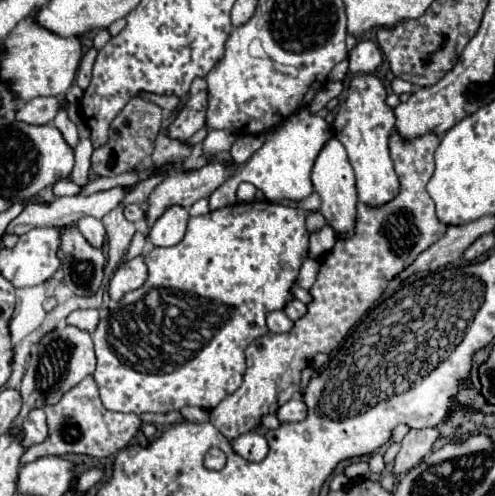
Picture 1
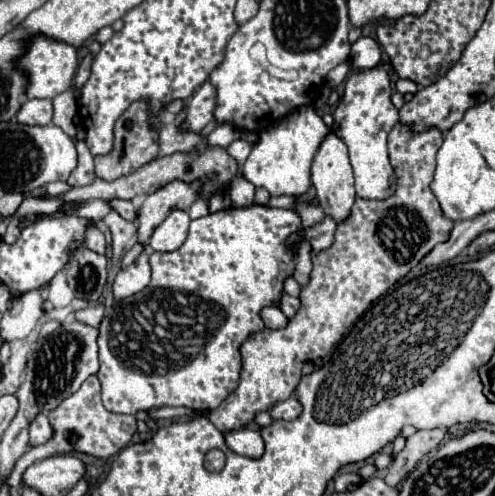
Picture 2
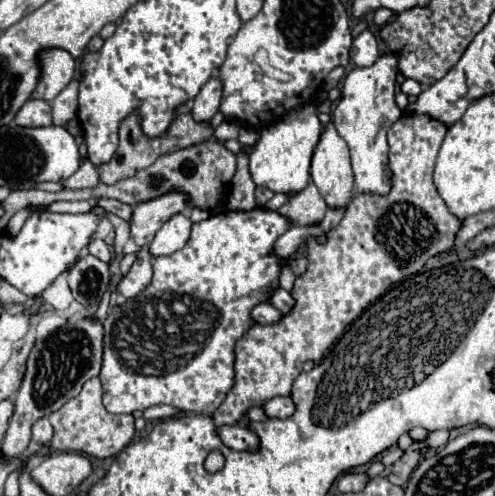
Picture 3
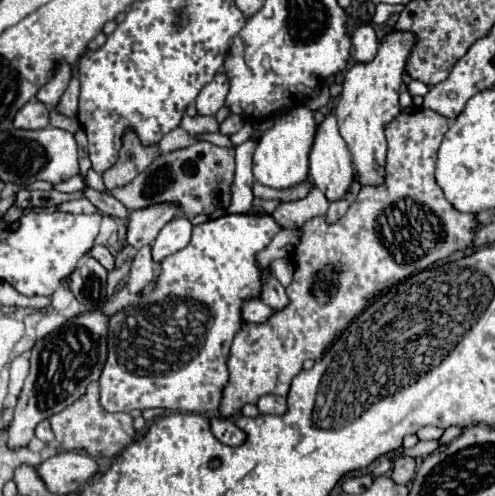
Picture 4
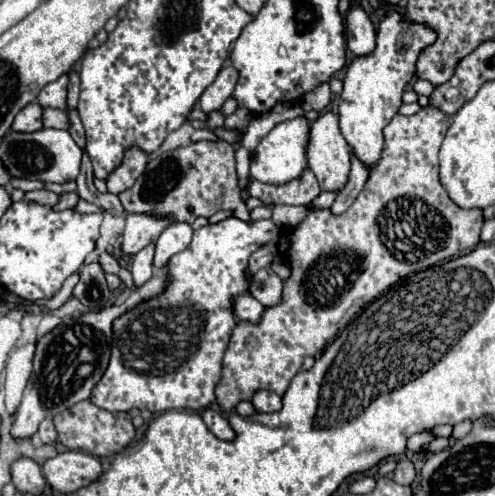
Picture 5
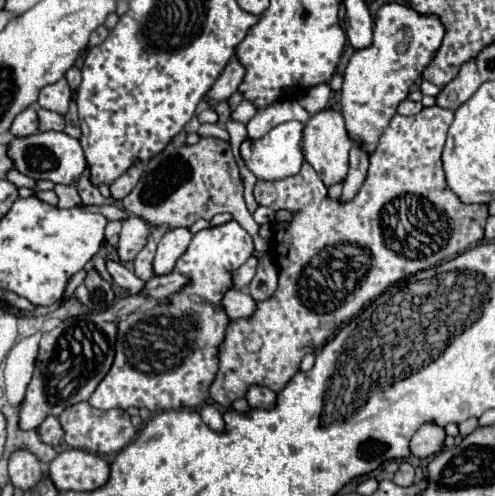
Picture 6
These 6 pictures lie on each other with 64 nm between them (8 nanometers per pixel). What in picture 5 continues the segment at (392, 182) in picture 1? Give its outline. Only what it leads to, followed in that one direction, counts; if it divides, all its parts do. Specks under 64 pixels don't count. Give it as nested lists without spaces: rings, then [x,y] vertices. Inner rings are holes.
[[[396,8],[388,10],[376,32],[376,48],[366,56],[356,56],[346,70],[344,90],[340,94],[340,130],[346,142],[352,146],[354,154],[372,166],[382,152],[384,126],[394,118],[402,104],[402,94],[406,84],[416,76],[416,62],[420,54],[436,42],[438,34],[428,24],[418,24],[408,20]]]

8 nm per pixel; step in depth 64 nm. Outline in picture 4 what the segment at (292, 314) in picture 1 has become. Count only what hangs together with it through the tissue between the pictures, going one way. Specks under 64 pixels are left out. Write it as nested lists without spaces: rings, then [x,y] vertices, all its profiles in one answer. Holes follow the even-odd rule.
[[[270,272],[262,274],[262,276],[260,276],[260,282],[262,282],[262,278],[268,278],[268,282],[266,282],[264,288],[260,286],[260,300],[262,300],[264,304],[268,304],[272,310],[284,308],[284,306],[288,304],[288,296],[286,296],[286,292],[284,292],[284,286],[282,286],[282,284],[276,280],[276,276],[270,274]]]

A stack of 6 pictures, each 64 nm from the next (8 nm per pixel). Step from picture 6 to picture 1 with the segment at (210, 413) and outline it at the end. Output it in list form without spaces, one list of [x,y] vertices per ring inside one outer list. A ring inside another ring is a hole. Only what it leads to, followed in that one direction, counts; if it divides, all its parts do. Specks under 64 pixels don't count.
[[[250,430],[246,434],[240,434],[230,444],[232,444],[232,448],[234,448],[236,454],[240,454],[242,458],[246,458],[250,462],[260,462],[268,454],[268,442],[256,430]]]

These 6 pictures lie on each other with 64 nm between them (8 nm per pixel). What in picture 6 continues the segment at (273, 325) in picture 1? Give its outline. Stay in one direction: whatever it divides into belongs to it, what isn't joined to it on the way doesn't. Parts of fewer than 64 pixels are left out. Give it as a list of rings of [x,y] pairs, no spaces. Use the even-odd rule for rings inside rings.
[[[230,288],[222,296],[222,308],[224,308],[224,312],[228,314],[230,320],[236,320],[236,318],[250,316],[254,312],[254,308],[256,308],[256,302],[246,290]]]

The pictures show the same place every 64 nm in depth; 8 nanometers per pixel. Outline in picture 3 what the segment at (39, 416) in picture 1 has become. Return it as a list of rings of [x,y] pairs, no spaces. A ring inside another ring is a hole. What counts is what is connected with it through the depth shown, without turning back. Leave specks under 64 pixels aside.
[[[40,418],[34,428],[32,428],[32,438],[40,444],[48,444],[52,440],[52,426],[48,422],[48,418]]]

